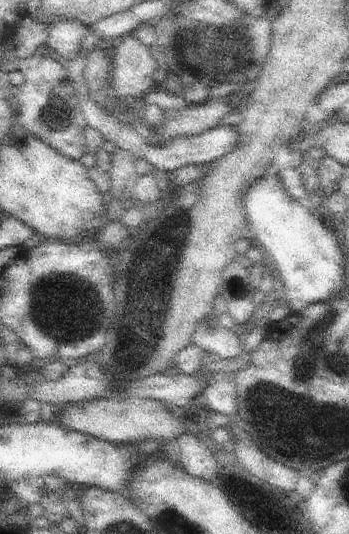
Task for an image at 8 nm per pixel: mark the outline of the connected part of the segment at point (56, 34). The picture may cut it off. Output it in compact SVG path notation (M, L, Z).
M75 19L53 21L48 24L46 45L70 61L79 54L82 40L91 30L92 28Z

